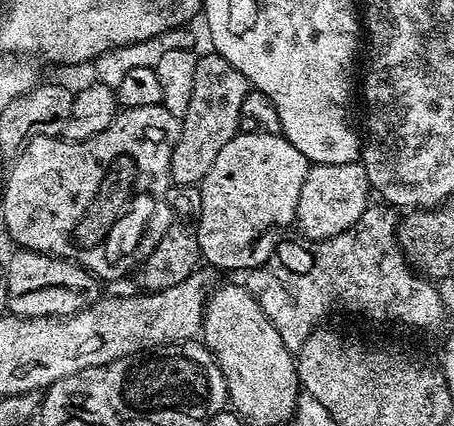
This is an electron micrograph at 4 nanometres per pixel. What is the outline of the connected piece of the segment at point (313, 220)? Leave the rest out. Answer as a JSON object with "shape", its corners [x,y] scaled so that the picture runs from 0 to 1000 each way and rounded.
{"shape":[[[793,378],[709,390],[689,385],[683,387],[667,423],[667,444],[659,451],[650,531],[681,563],[747,554],[747,545],[764,545],[764,535],[773,535],[773,526],[782,526],[815,481],[817,439]]]}

